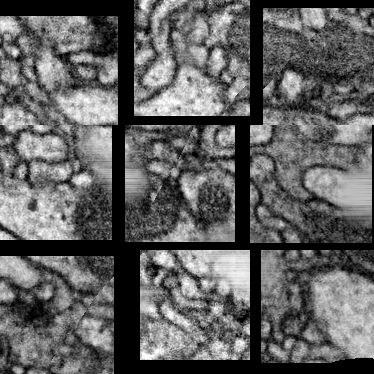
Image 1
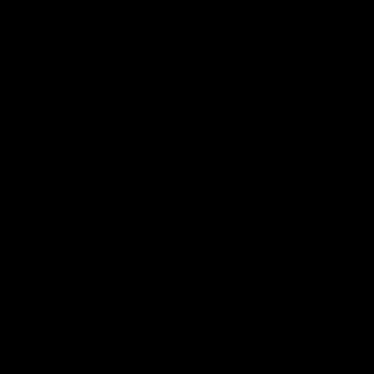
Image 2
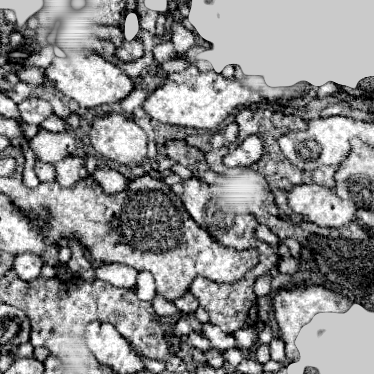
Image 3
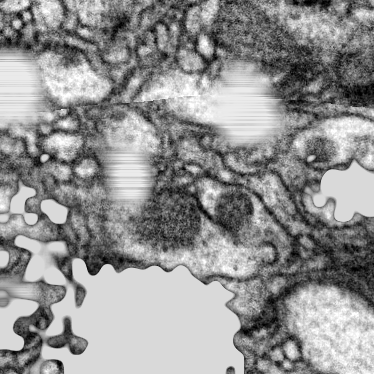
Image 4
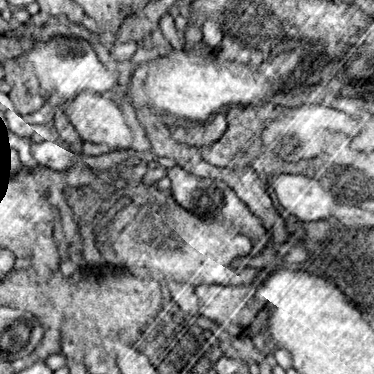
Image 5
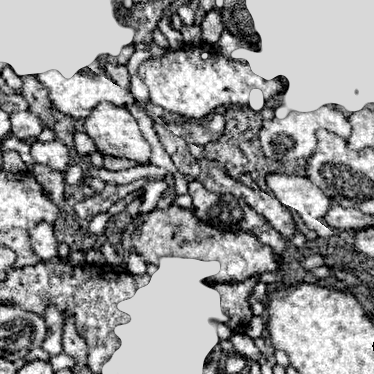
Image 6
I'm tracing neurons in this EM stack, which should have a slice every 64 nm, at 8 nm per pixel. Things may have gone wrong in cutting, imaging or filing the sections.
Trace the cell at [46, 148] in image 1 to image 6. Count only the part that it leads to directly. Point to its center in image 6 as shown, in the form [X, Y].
[54, 154]

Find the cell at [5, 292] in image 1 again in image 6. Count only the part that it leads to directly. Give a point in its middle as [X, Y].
[44, 242]

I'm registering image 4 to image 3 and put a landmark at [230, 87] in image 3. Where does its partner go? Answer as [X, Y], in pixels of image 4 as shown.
[214, 88]

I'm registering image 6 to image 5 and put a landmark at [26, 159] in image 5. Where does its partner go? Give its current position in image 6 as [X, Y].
[28, 158]

